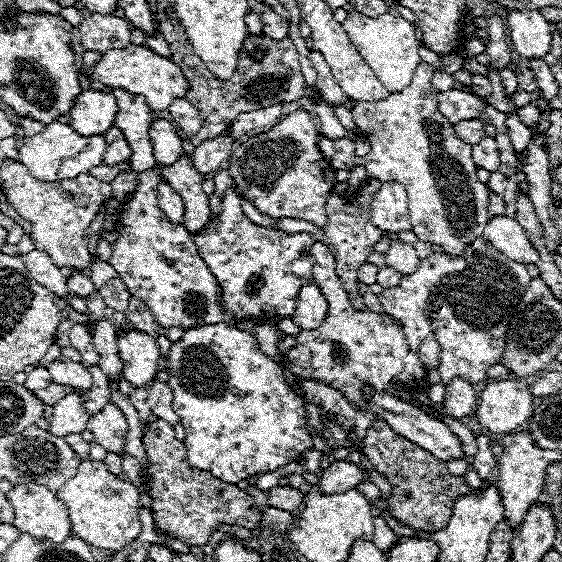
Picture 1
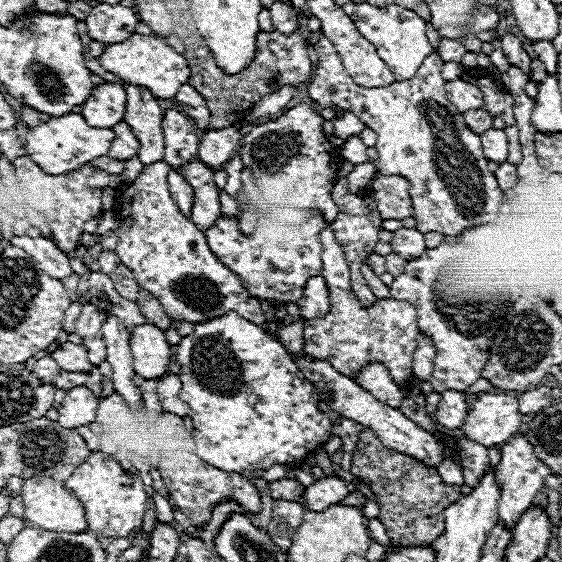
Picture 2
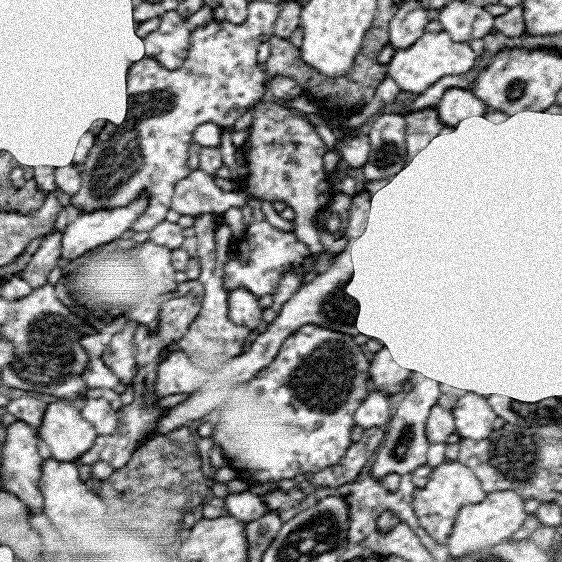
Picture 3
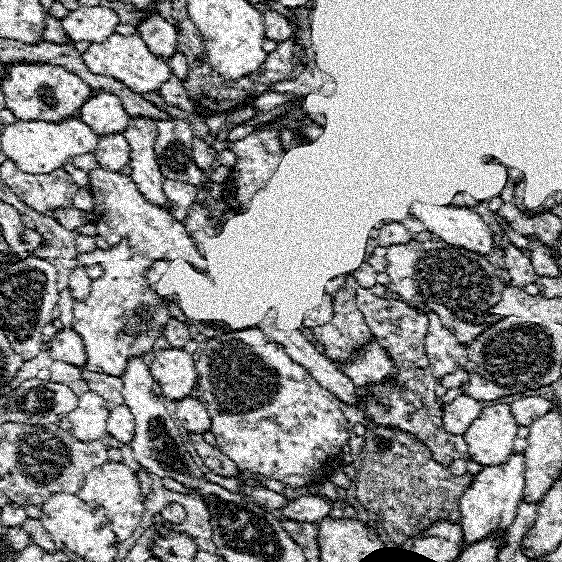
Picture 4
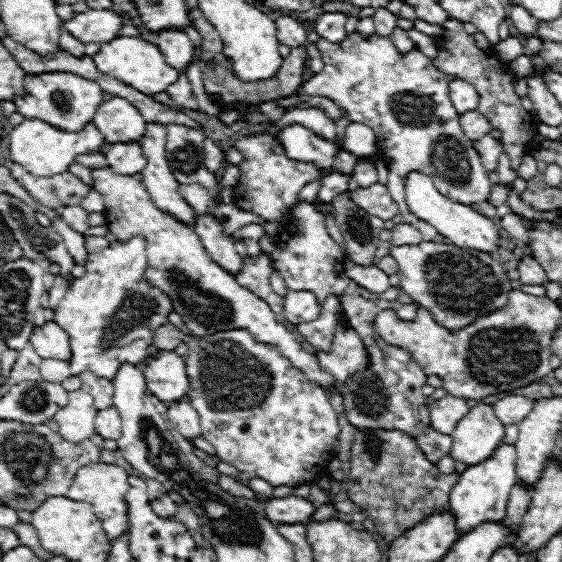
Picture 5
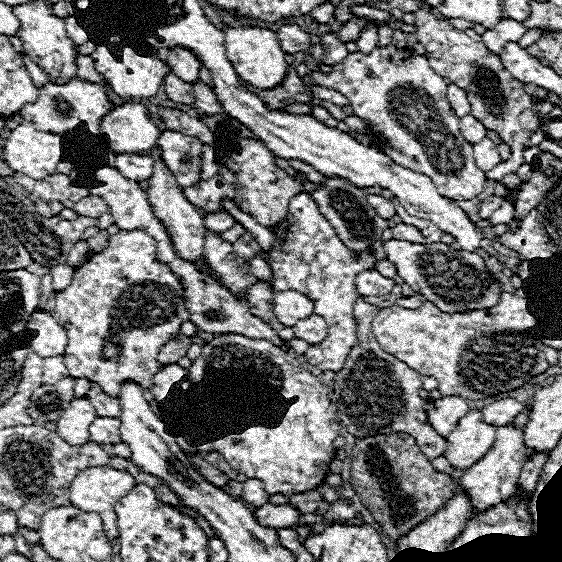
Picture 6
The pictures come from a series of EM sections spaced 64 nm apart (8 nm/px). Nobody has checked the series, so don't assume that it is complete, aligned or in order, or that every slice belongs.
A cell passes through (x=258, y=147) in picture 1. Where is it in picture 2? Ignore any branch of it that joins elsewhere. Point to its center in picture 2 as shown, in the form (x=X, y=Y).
(x=293, y=164)

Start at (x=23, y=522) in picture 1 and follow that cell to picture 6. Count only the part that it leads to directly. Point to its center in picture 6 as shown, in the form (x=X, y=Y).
(x=77, y=538)

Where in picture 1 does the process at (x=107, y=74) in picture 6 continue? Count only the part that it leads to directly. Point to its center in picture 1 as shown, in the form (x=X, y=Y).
(x=140, y=71)

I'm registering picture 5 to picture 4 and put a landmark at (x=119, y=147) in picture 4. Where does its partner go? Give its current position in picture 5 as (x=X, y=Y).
(x=130, y=149)

